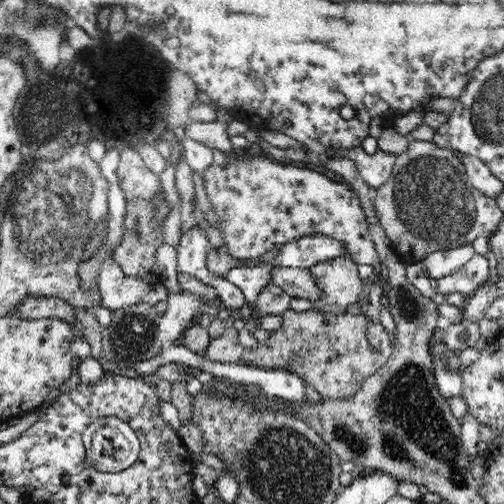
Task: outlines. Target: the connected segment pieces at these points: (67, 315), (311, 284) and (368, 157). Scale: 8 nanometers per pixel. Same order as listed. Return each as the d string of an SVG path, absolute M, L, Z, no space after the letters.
M56 296L26 298L15 308L15 313L18 318L26 320L58 318L64 320L69 326L74 325L76 321L73 306Z
M273 267L270 276L272 276L271 284L282 288L292 299L300 298L316 302L322 298L322 291L318 289L318 283L314 281L314 276L310 275L308 269Z
M362 147L330 148L326 153L333 159L342 157L353 160L362 175L364 184L369 185L372 191L386 182L397 159L395 154L388 154L379 149L374 154L367 154Z

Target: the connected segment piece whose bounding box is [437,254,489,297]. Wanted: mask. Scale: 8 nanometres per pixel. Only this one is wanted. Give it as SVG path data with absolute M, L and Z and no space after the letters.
M476 254L453 274L438 279L438 293L446 296L460 293L464 297L474 294L488 279L489 263L485 256Z

